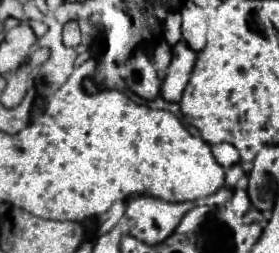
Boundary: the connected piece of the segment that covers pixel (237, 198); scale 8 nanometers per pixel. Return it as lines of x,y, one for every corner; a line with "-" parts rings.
242,188
232,190
232,194
230,194
230,202
232,202
234,210
236,210
240,216
250,208
250,198
248,198
246,190
242,190

